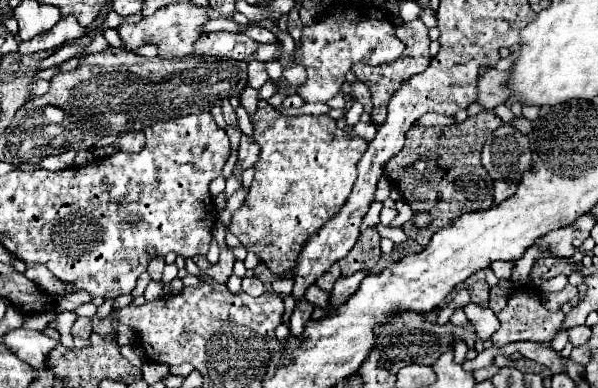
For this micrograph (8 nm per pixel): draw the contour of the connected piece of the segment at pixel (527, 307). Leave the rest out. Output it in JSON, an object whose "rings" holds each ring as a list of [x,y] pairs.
{"rings":[[[522,288],[518,292],[514,292],[508,298],[508,304],[504,310],[500,310],[498,314],[500,320],[500,328],[492,334],[492,342],[496,346],[506,346],[512,342],[522,342],[522,340],[530,340],[530,342],[552,342],[556,332],[562,328],[564,322],[564,312],[550,312],[544,308],[540,292],[536,288]]]}

